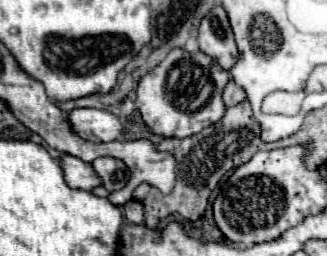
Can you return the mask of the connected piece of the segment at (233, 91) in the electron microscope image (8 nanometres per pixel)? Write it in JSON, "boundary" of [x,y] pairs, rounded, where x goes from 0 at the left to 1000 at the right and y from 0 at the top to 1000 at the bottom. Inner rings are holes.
{"boundary":[[[703,313],[697,336],[691,336],[691,352],[685,352],[685,367],[679,367],[679,391],[685,391],[685,406],[703,422],[703,414],[722,414],[722,406],[734,406],[740,391],[752,391],[752,367],[746,367],[746,352],[740,352],[734,336],[722,336],[722,328]]]}

